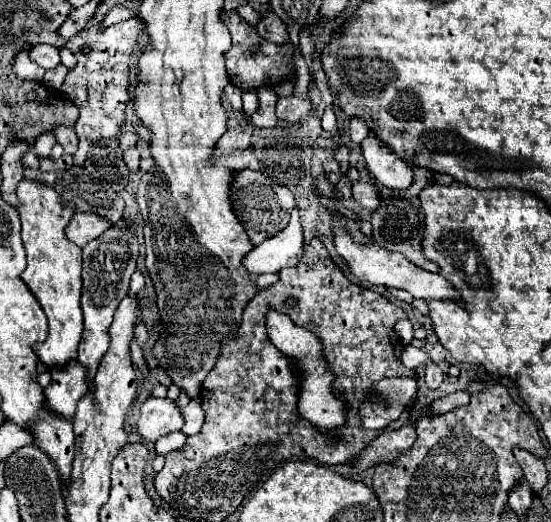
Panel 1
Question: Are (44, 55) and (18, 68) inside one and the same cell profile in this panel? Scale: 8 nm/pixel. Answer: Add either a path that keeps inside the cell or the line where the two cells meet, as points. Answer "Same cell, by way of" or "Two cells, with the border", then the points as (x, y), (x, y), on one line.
Two cells, with the border (28, 48), (30, 52), (30, 60), (36, 62), (38, 66), (41, 66), (46, 71)

